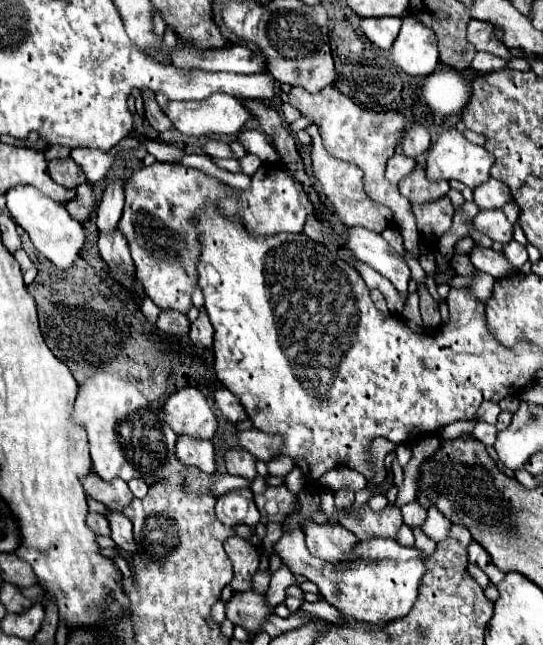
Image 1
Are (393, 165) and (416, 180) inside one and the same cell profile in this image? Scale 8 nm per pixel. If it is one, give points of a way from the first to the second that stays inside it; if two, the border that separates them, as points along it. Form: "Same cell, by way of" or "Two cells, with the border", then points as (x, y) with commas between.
Two cells, with the border (398, 184), (401, 182), (401, 179), (404, 179), (409, 173), (411, 173), (411, 171), (413, 171), (416, 165)

